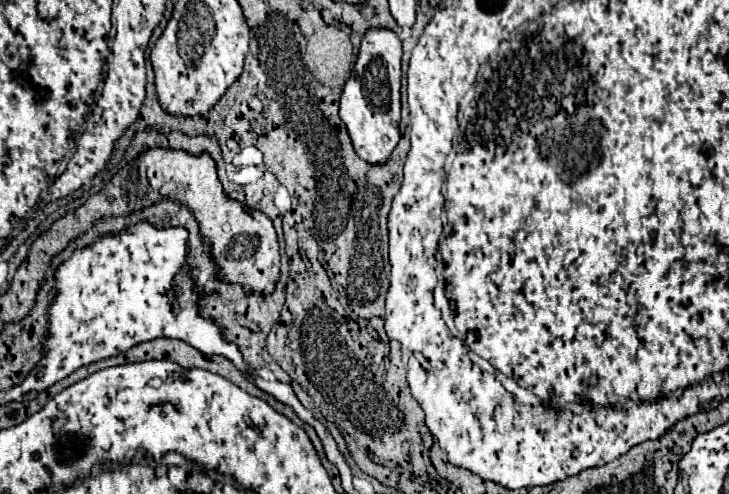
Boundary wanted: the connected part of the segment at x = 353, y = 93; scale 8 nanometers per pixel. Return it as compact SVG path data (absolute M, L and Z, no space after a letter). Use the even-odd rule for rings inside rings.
M368 29L360 41L356 65L340 97L340 119L346 123L354 151L368 163L386 161L400 139L400 59L402 45L392 29Z

